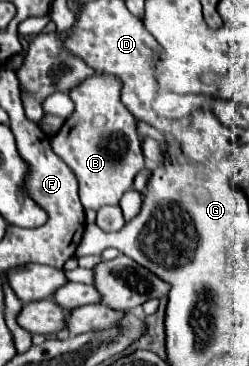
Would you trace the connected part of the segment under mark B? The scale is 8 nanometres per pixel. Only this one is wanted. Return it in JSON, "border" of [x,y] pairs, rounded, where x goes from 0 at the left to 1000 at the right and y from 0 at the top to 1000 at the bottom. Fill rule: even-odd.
{"border":[[[386,205],[297,238],[281,270],[305,298],[201,380],[209,407],[289,462],[313,495],[313,533],[337,571],[394,577],[418,560],[474,560],[482,538],[530,511],[546,473],[578,462],[554,331],[482,276],[482,238],[490,227],[458,205]]]}

